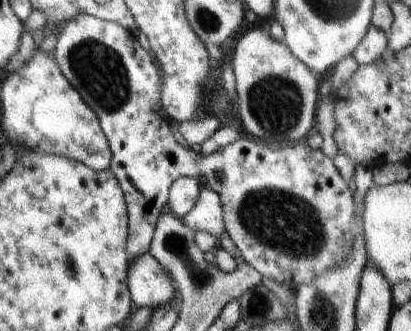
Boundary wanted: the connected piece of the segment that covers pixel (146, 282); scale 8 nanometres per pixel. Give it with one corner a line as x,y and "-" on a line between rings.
149,253
136,256
127,272
134,307
162,308
179,295
173,279

